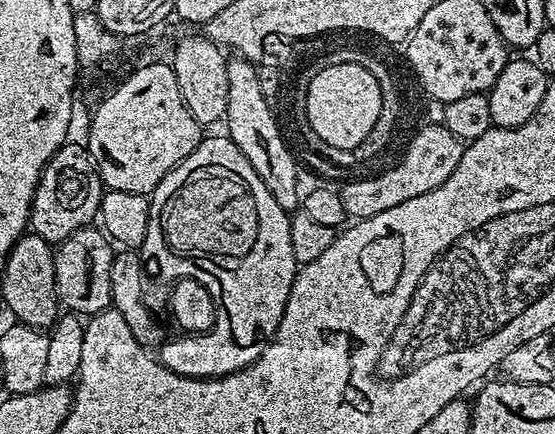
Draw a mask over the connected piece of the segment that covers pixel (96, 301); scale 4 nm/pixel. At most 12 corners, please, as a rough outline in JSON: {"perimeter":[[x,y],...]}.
{"perimeter":[[98,226],[54,248],[59,302],[90,317],[111,302],[113,244]]}

